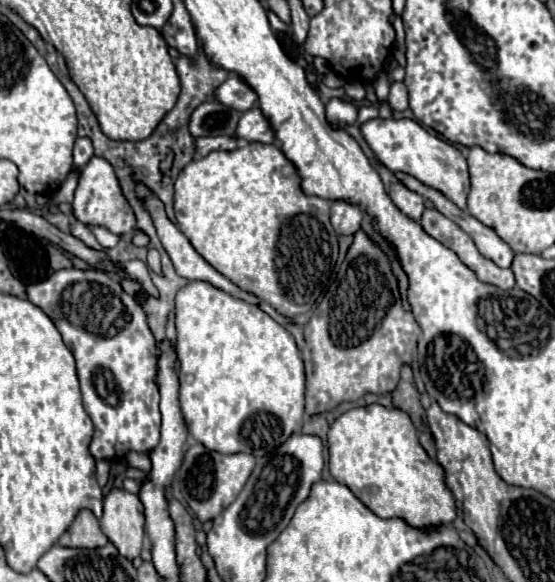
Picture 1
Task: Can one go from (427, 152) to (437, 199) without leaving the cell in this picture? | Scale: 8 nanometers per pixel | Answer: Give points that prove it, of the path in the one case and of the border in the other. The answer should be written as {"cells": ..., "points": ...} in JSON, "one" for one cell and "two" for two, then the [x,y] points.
{"cells":"two","points":[[395,174],[405,173],[406,175],[411,175],[418,179],[420,183],[440,191],[442,195],[445,195],[460,209],[466,209]]}

